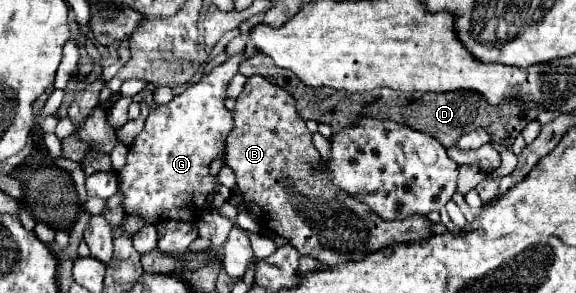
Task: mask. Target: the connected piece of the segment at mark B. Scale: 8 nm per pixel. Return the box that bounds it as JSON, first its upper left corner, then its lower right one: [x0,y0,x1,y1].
[225,75,435,267]

